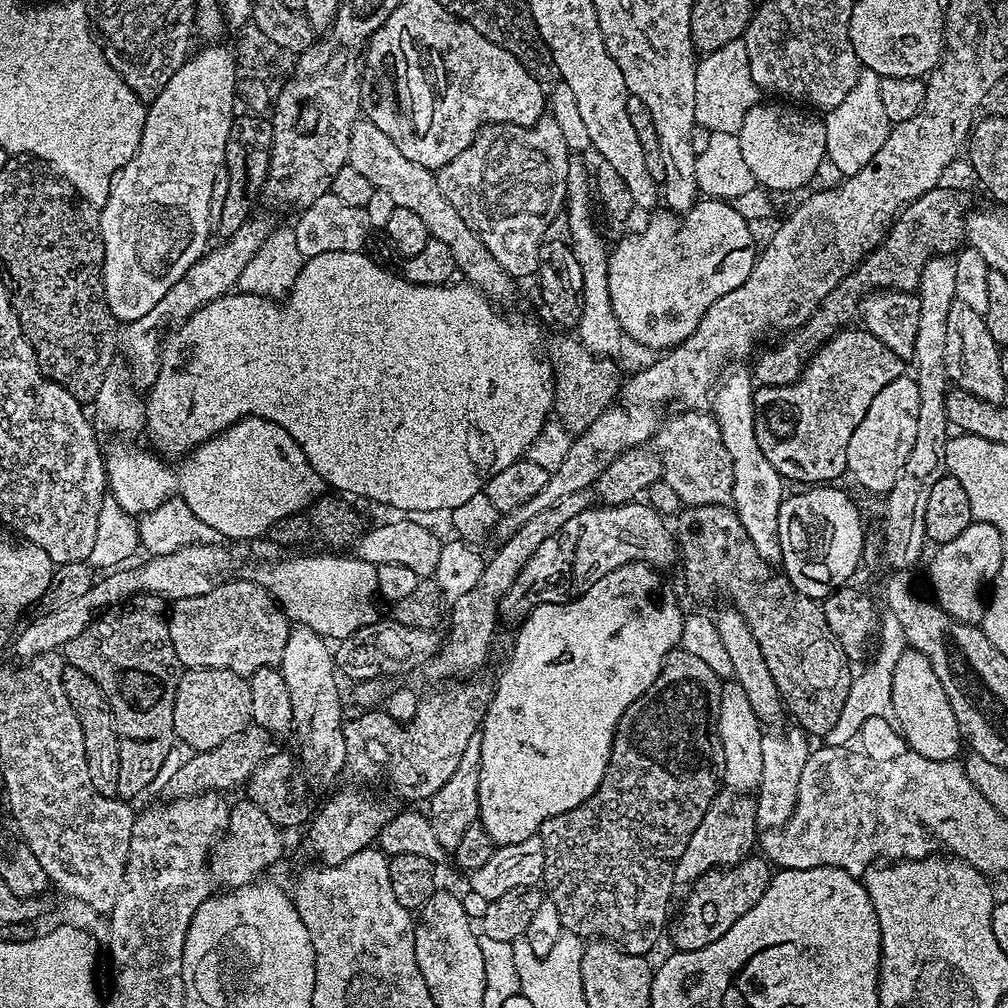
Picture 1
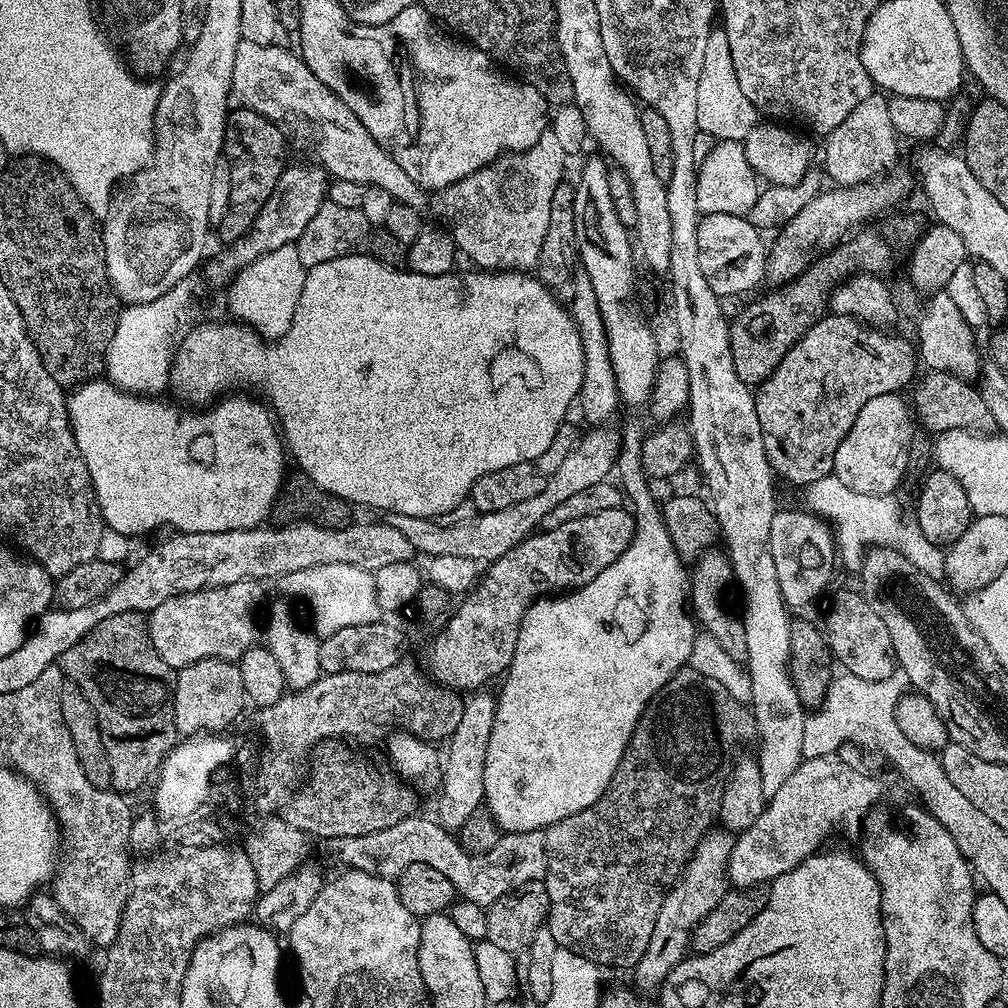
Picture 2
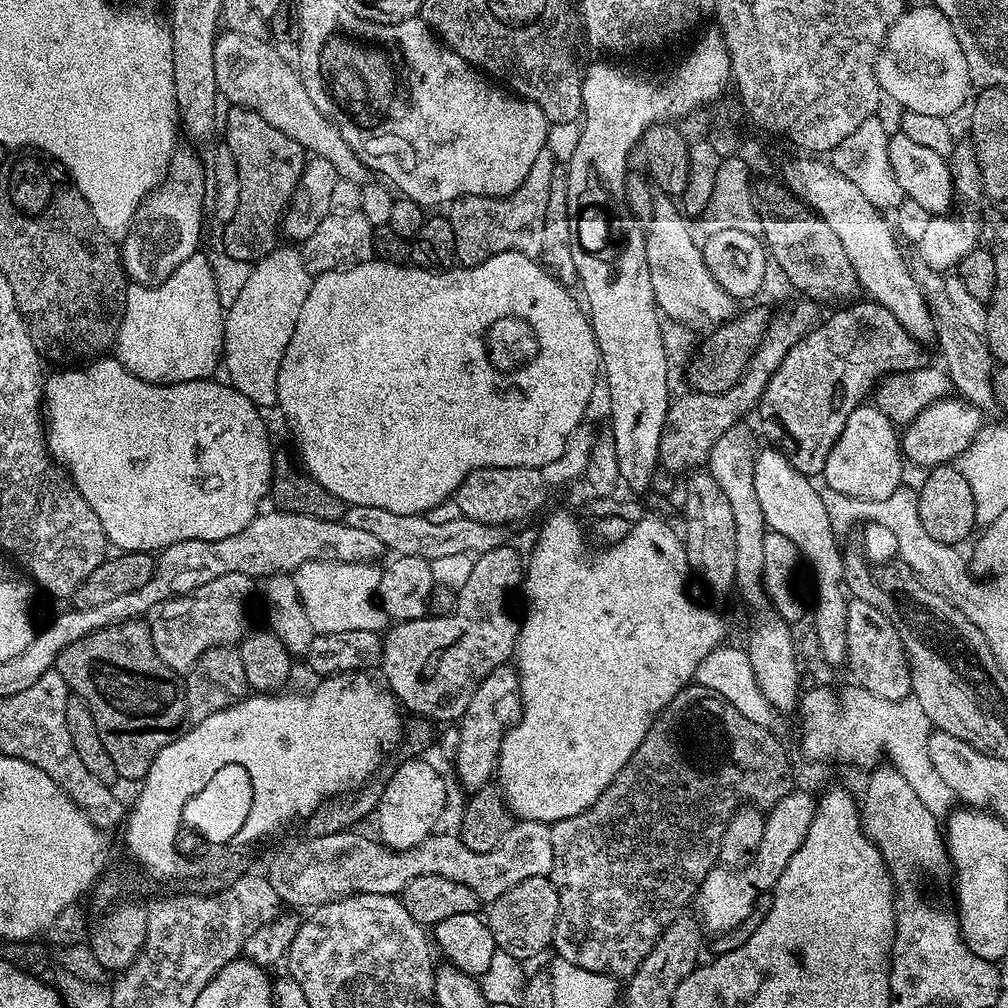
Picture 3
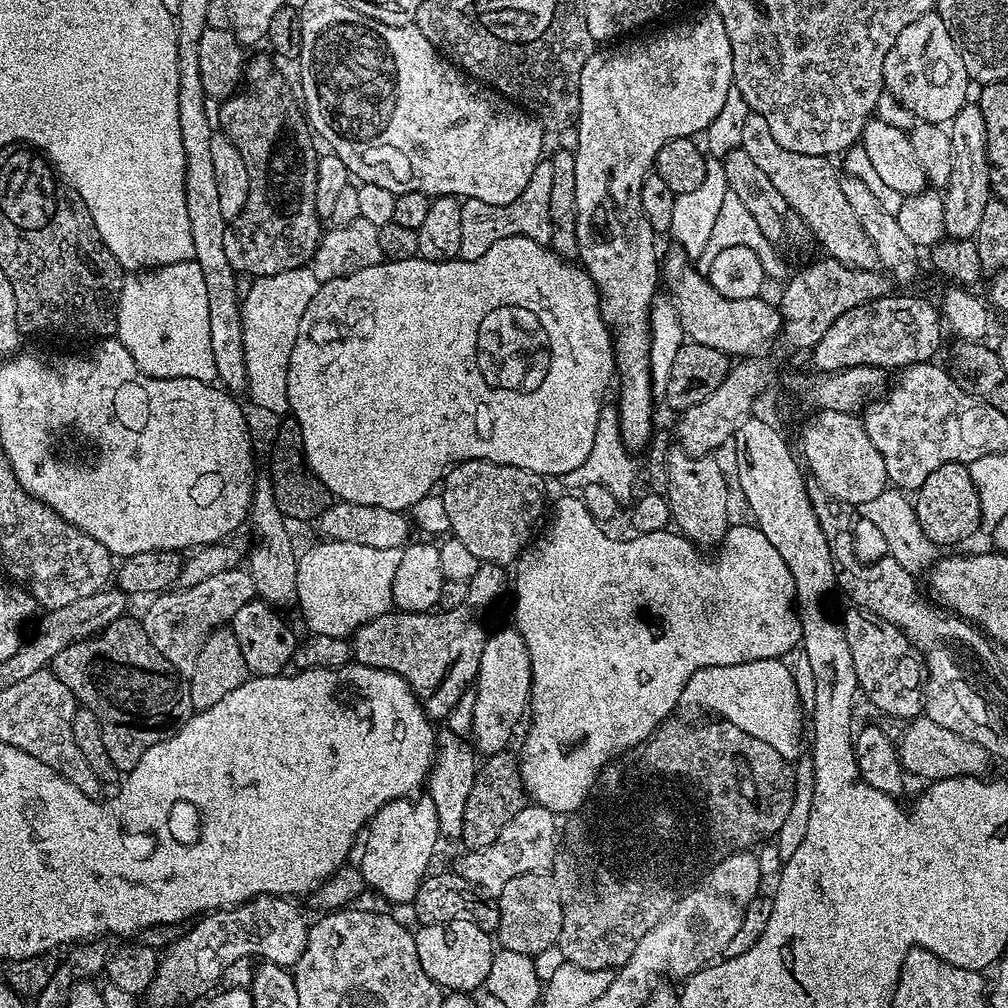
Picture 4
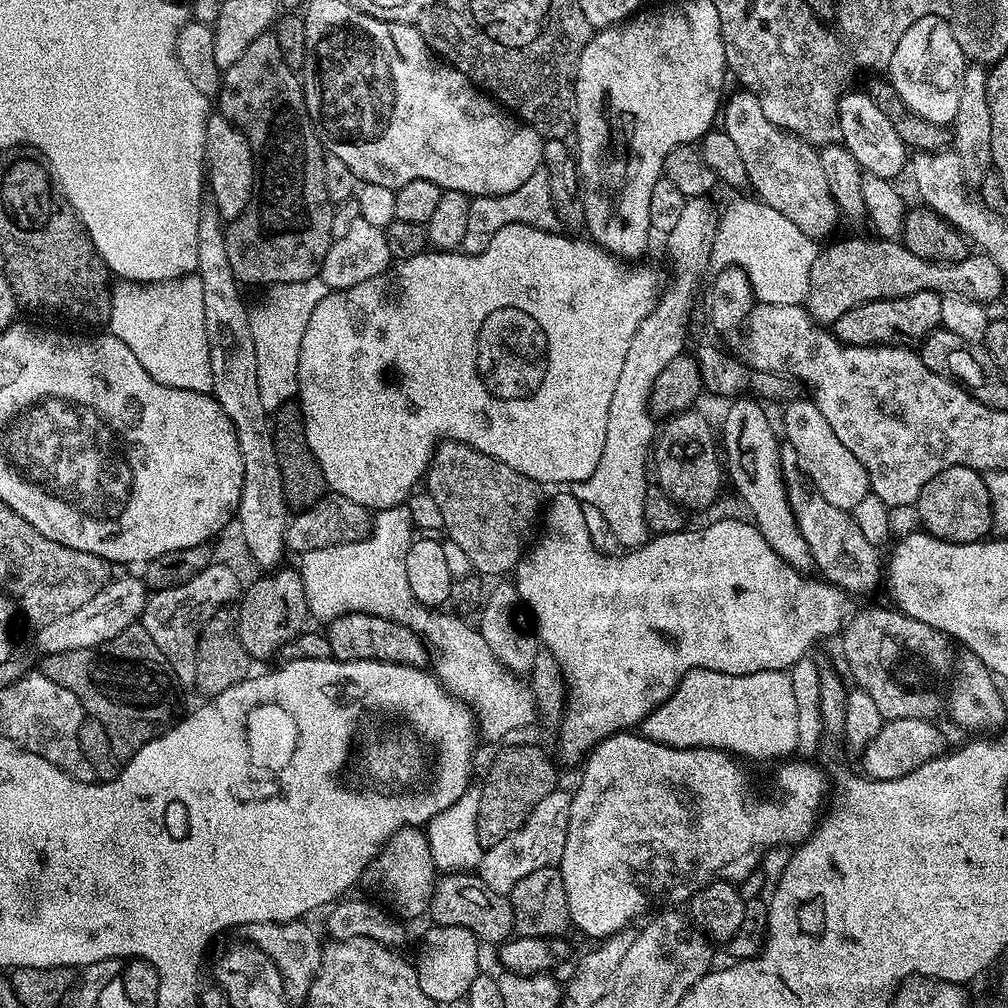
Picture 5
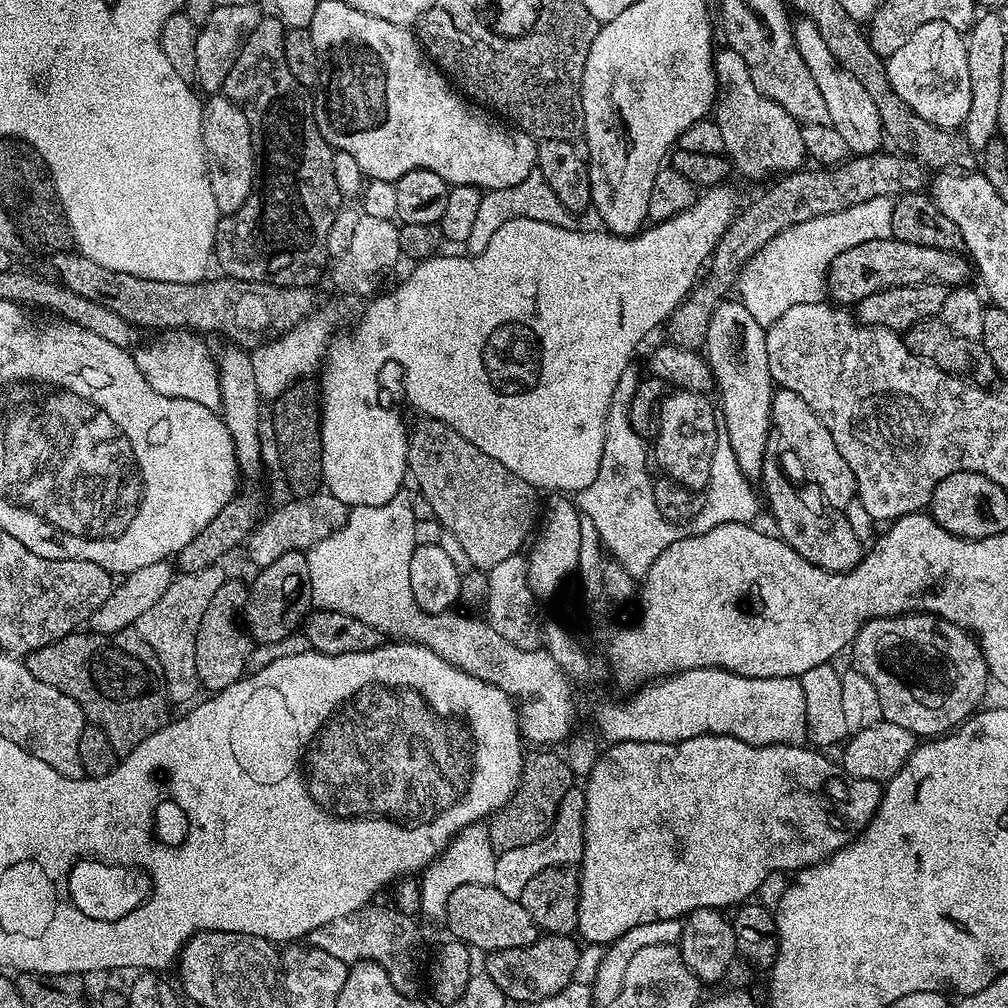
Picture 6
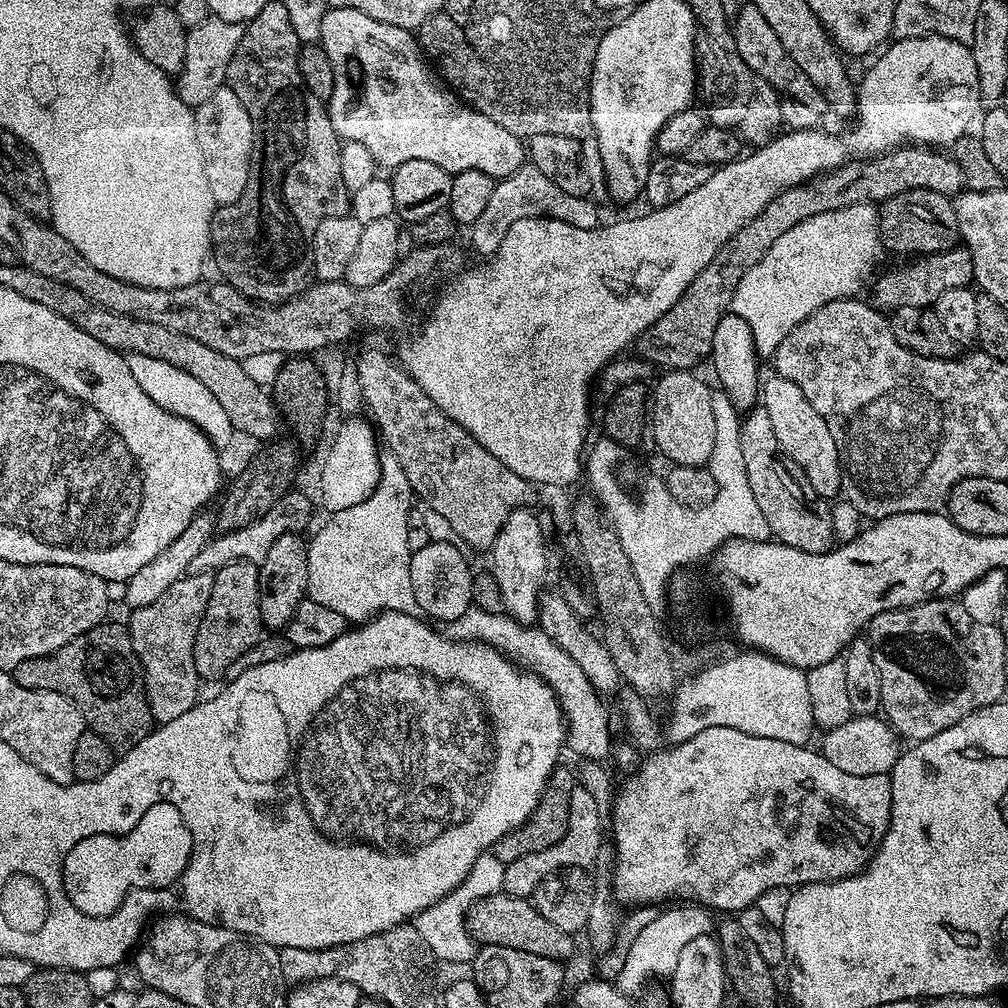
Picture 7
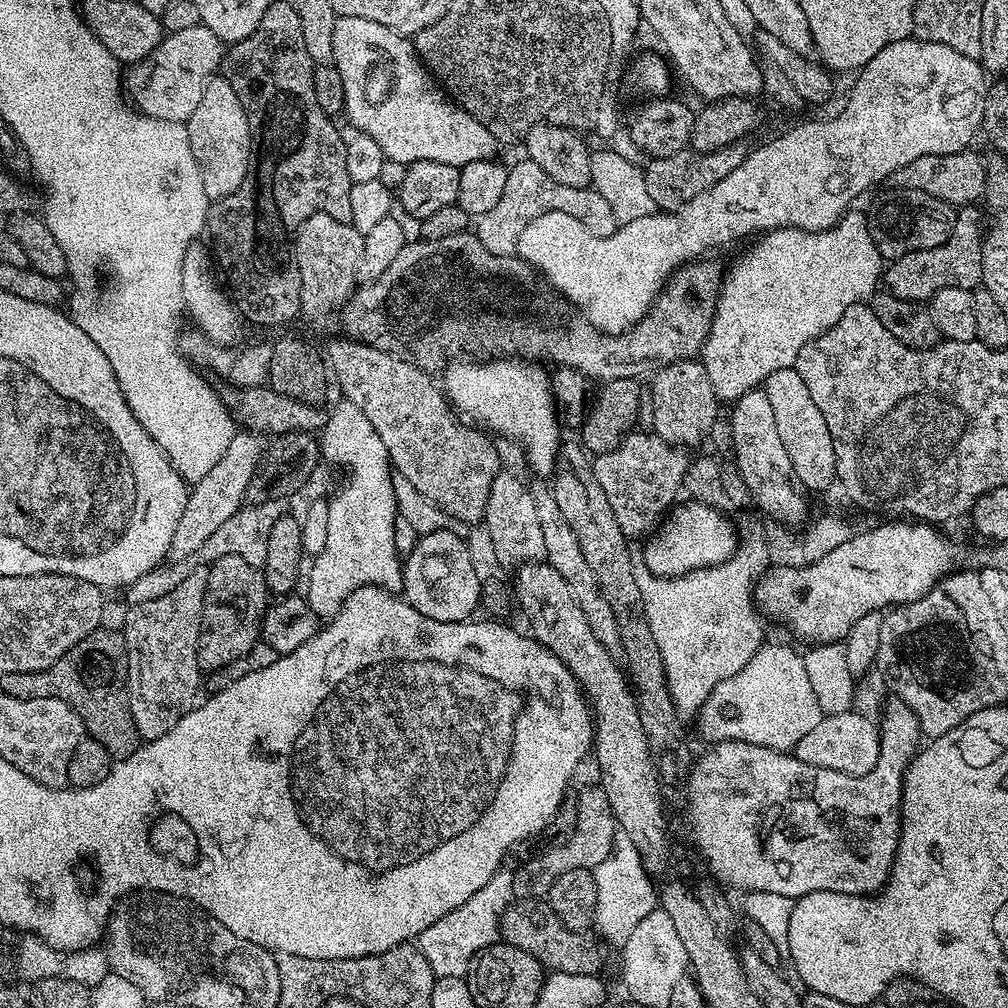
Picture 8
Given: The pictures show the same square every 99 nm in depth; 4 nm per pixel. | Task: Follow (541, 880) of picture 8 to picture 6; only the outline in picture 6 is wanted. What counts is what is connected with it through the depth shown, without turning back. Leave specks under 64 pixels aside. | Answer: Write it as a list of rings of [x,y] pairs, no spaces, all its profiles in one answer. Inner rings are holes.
[[[573,786],[558,806],[558,814],[552,831],[526,846],[514,846],[514,850],[506,850],[497,855],[491,884],[498,890],[502,890],[502,894],[506,894],[506,898],[519,900],[522,890],[526,890],[526,882],[530,882],[530,878],[534,878],[534,874],[542,874],[542,870],[552,868],[555,864],[579,865],[584,853],[585,814],[586,798],[583,787]]]

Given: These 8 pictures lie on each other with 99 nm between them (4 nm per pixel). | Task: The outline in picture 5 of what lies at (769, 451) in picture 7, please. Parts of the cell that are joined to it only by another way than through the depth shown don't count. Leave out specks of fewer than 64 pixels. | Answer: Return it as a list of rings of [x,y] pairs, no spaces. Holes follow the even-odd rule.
[[[794,482],[789,483],[788,501],[792,503],[802,536],[806,538],[806,544],[810,546],[815,571],[820,571],[821,573],[817,573],[827,583],[837,589],[845,588],[848,592],[872,592],[879,584],[881,587],[881,549],[866,540],[862,530],[856,525],[851,511],[838,506],[830,506],[830,502],[826,502],[826,498],[813,494],[807,487],[805,488]]]

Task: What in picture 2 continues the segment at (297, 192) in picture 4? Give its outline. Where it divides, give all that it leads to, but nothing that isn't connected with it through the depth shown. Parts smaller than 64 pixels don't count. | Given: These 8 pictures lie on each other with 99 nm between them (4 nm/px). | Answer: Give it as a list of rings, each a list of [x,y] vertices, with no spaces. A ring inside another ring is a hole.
[[[243,106],[229,111],[228,122],[224,130],[223,163],[226,165],[230,182],[230,202],[226,214],[218,225],[218,232],[225,245],[230,245],[246,235],[252,228],[262,206],[270,198],[276,183],[286,167],[284,161],[284,136],[281,125],[267,120],[258,112],[251,112]]]

